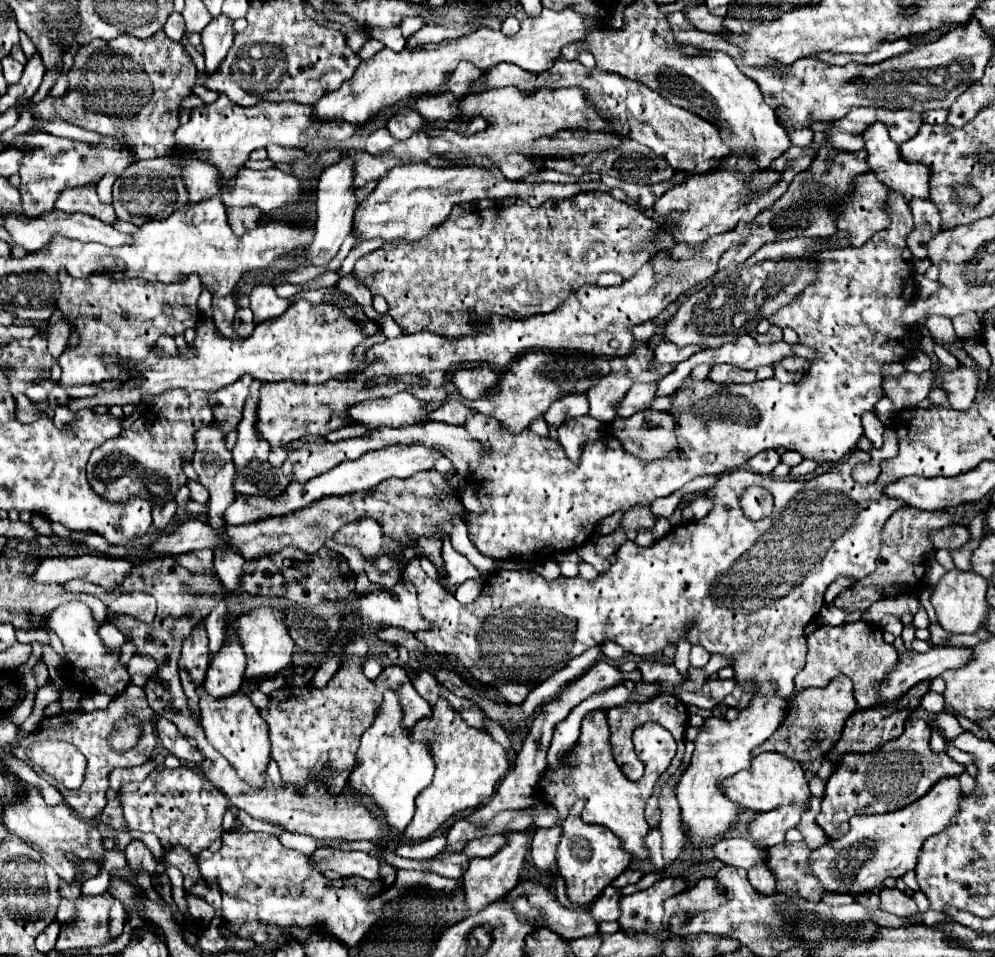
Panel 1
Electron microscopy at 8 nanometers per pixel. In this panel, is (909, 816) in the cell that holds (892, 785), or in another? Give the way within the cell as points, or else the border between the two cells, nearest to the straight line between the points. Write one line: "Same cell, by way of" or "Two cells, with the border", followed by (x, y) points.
Two cells, with the border (850, 822), (850, 819), (856, 815), (886, 814), (903, 809), (924, 797), (938, 781), (950, 777)

